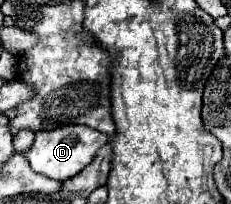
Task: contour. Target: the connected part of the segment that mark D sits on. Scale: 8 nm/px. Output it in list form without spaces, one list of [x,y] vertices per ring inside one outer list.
[[[68,124],[68,126],[54,128],[54,130],[38,130],[34,144],[30,146],[28,152],[24,152],[24,158],[30,162],[34,172],[44,174],[54,180],[68,180],[76,176],[82,168],[86,168],[94,160],[100,146],[104,146],[106,142],[108,142],[108,136],[100,134],[98,130],[90,126]]]

